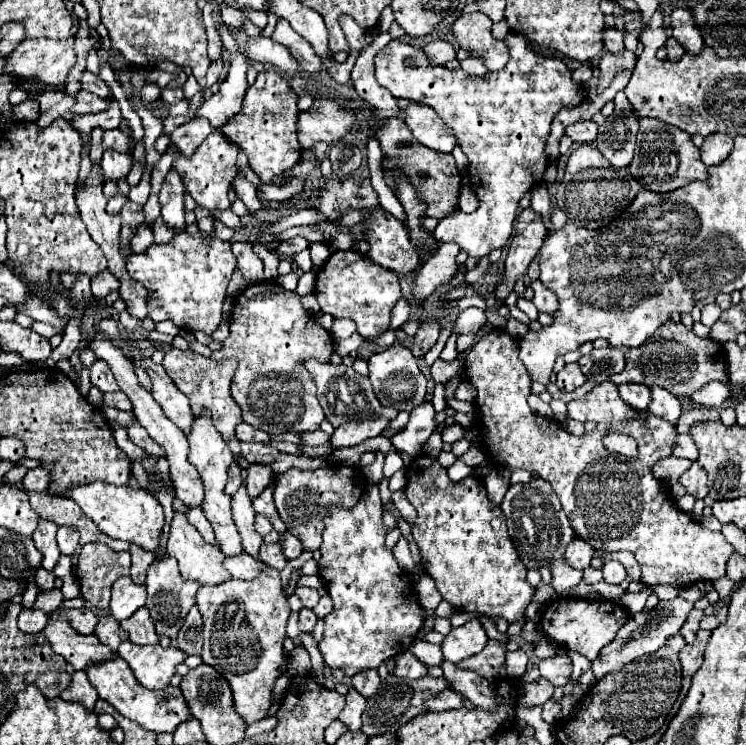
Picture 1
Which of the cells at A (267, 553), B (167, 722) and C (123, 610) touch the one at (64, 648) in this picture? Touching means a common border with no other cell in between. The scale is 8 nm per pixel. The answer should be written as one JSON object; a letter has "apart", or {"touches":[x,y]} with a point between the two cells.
{"A":"apart","B":{"touches":[99,661]},"C":"apart"}

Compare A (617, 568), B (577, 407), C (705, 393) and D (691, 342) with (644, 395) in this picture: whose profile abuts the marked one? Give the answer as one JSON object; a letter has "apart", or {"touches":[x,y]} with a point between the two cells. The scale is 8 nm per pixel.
{"A":"apart","B":{"touches":[627,403]},"C":"apart","D":{"touches":[636,382]}}

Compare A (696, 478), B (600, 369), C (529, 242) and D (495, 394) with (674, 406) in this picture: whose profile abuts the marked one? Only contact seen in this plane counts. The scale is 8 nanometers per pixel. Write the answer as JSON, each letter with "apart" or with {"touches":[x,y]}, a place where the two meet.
{"A":"apart","B":"apart","C":"apart","D":{"touches":[660,418]}}

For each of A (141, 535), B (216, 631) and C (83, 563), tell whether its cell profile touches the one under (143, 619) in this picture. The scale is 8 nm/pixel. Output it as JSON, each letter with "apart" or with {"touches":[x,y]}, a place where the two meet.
{"A":"apart","B":"apart","C":"apart"}

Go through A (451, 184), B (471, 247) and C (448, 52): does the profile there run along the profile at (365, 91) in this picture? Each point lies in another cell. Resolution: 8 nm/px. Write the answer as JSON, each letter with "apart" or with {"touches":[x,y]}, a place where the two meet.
{"A":{"touches":[386,117]},"B":{"touches":[375,75]},"C":"apart"}

